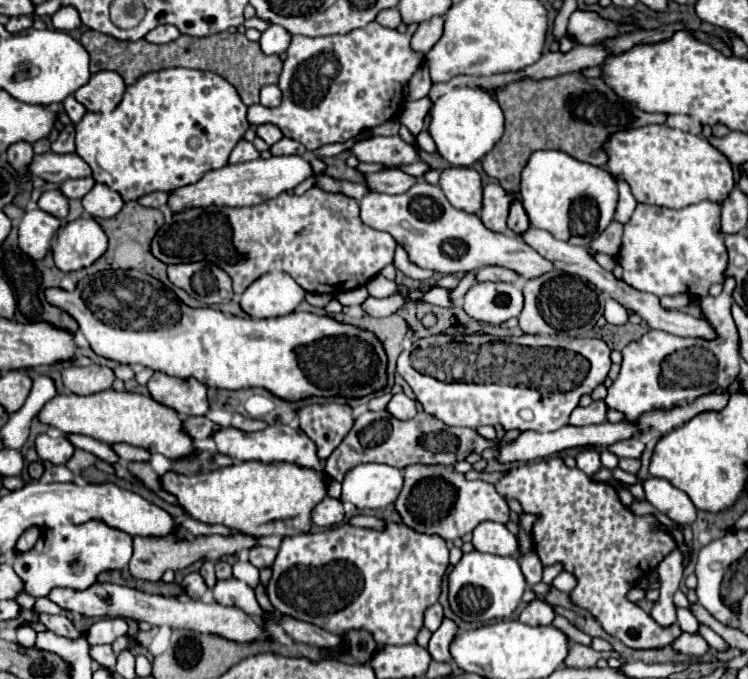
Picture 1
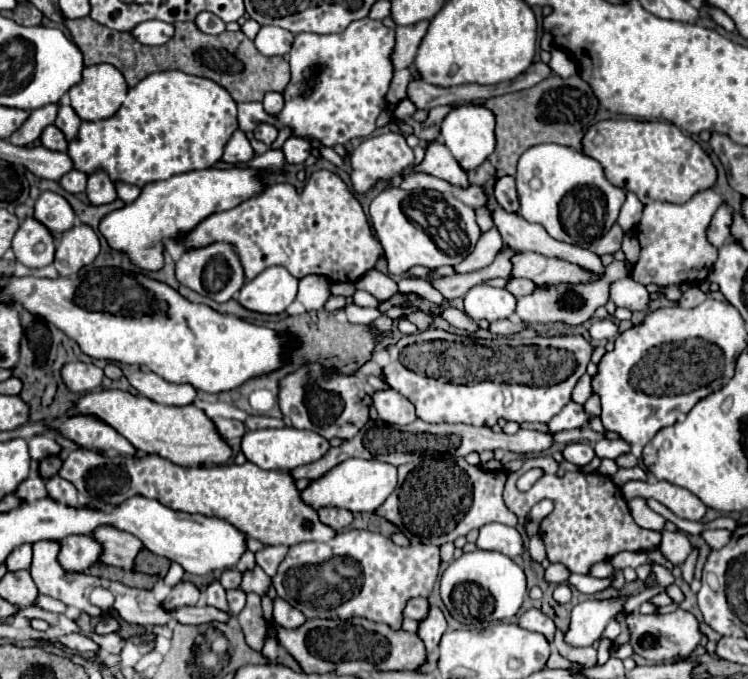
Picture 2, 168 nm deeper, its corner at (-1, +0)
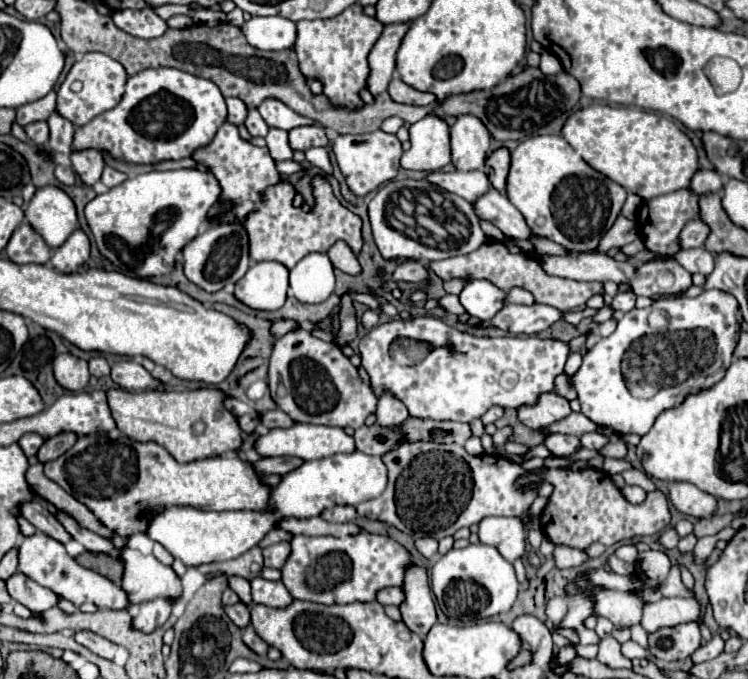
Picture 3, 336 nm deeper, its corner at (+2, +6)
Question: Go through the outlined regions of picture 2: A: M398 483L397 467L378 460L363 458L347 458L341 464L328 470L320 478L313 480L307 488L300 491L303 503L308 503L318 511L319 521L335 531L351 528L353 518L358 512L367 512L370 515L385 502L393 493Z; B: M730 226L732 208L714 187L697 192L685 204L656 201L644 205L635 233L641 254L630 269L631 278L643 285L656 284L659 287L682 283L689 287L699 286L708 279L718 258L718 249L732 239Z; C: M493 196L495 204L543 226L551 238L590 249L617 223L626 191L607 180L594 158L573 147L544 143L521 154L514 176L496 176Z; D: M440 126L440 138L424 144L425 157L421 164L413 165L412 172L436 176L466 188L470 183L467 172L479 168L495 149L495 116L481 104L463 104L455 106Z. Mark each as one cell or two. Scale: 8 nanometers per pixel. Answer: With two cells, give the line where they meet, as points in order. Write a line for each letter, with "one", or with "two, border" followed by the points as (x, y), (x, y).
A: two, border (317, 510), (323, 506), (332, 506), (348, 509), (355, 515)
B: two, border (724, 203), (712, 214), (705, 233), (707, 239), (717, 249)
C: two, border (514, 176), (519, 203), (518, 211)
D: two, border (439, 140), (443, 142), (452, 157), (467, 171)

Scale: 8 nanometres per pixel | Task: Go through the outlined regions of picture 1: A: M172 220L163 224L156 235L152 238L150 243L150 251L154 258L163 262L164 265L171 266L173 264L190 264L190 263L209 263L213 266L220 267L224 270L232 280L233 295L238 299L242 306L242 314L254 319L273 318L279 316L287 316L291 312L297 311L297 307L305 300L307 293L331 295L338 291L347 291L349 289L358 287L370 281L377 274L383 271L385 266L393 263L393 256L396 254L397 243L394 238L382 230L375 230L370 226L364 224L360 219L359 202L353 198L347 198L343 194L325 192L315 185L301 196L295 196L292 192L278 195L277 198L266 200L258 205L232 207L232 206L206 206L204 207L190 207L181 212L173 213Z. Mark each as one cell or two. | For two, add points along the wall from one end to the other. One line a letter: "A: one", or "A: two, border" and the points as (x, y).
A: two, border (307, 292), (287, 273), (283, 271), (267, 271), (260, 275), (237, 298)

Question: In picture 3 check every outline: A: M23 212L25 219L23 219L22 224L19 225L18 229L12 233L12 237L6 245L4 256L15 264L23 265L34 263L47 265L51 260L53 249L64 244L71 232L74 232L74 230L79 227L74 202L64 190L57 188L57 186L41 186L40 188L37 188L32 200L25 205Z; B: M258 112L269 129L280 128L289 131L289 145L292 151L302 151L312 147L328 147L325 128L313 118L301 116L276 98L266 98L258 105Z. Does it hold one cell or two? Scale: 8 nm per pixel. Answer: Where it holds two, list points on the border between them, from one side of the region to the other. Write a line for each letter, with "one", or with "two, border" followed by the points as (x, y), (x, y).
A: two, border (24, 219), (38, 234), (52, 249)
B: two, border (319, 125), (299, 125), (289, 131)

